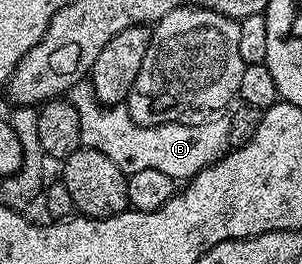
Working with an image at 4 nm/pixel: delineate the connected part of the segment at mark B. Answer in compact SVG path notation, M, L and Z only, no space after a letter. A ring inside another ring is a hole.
M88 80L74 85L69 90L67 99L73 104L75 111L79 111L79 135L82 146L86 149L103 151L103 155L107 155L107 159L111 159L111 163L115 163L115 167L119 167L126 175L135 171L147 171L147 167L151 167L154 171L163 171L163 175L174 179L188 179L206 169L208 165L221 160L231 149L229 118L225 115L212 117L210 121L204 121L198 125L135 125L124 104L108 107L100 104L93 96L93 87Z

